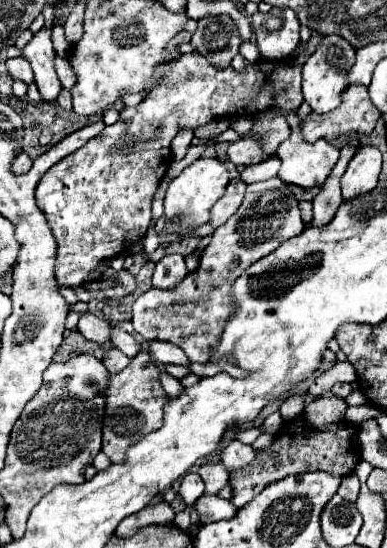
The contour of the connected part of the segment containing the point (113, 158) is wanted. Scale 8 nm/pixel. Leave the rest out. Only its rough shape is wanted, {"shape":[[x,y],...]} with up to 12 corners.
{"shape":[[200,53],[54,165],[36,199],[58,285],[140,241],[170,141],[304,101],[302,63]]}

